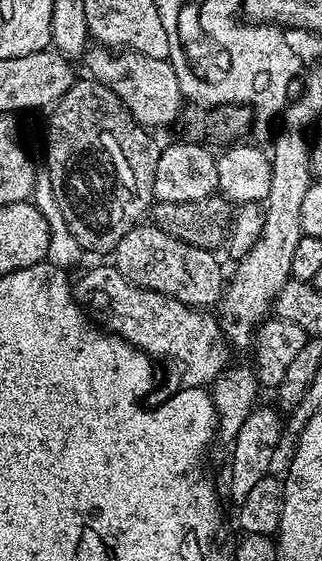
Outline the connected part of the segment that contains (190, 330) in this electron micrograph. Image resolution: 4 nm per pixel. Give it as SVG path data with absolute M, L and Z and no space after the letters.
M111 264L94 267L80 283L75 283L74 290L89 307L92 305L96 310L108 309L108 322L119 337L157 359L165 358L169 368L176 373L181 387L207 387L229 365L229 343L217 315L207 309L187 306L168 294L136 286Z

